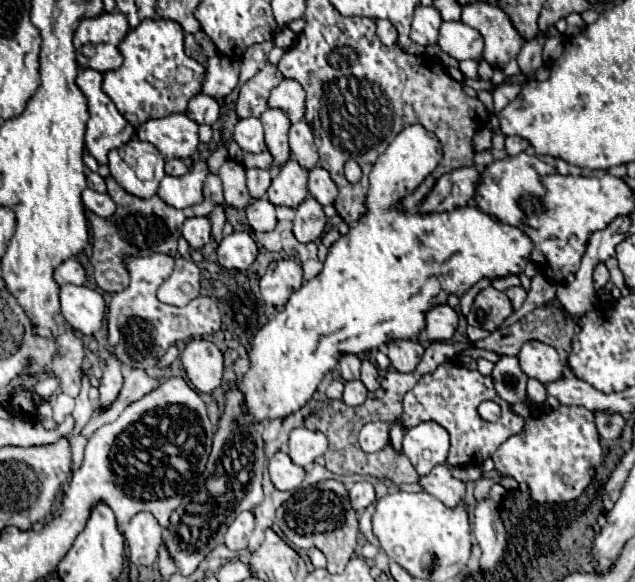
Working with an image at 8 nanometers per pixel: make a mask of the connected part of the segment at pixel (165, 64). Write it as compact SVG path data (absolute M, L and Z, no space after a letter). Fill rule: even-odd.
M143 20L119 46L123 66L103 74L103 92L115 102L117 110L139 126L151 118L183 114L189 98L201 92L201 72L205 68L183 52L183 28L173 20Z

